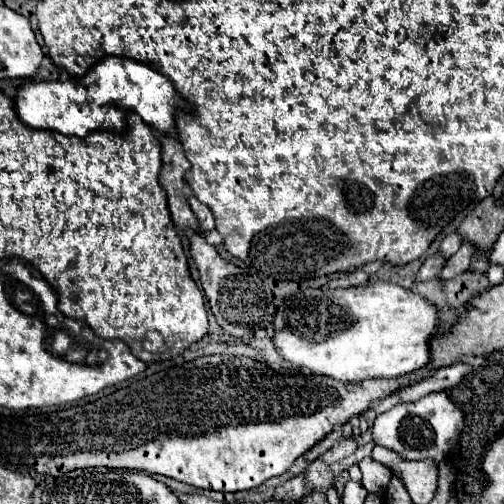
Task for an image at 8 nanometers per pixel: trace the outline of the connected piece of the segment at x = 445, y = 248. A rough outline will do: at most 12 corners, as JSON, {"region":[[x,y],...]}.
{"region":[[448,234],[436,254],[452,256],[460,248],[460,236]]}

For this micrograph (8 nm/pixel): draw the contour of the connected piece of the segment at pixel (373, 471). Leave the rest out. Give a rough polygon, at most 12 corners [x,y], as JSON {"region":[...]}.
{"region":[[364,458],[362,484],[382,494],[390,482],[390,468]]}

